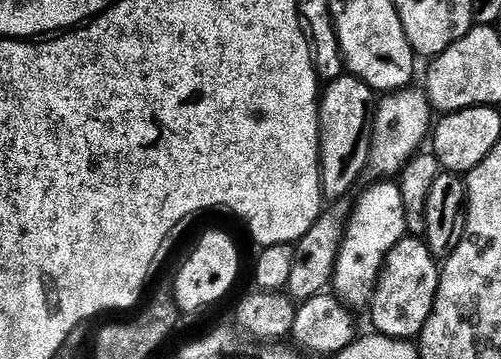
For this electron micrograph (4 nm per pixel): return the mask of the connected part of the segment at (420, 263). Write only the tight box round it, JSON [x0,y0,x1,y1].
[369,237,440,341]

